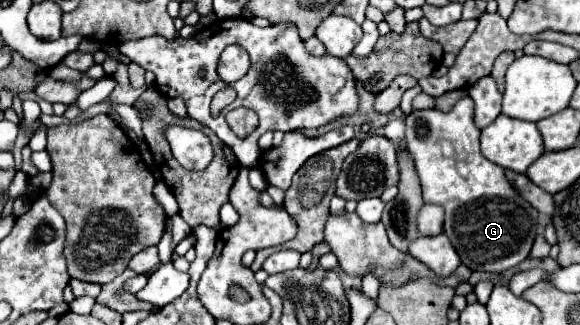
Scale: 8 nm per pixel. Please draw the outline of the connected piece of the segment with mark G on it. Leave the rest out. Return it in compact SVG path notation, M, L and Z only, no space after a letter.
M470 97L460 99L448 113L422 109L406 117L406 145L420 177L424 203L444 207L444 233L466 267L502 273L530 255L538 231L538 211L516 193L504 169L480 153L478 137L480 129L474 125Z

